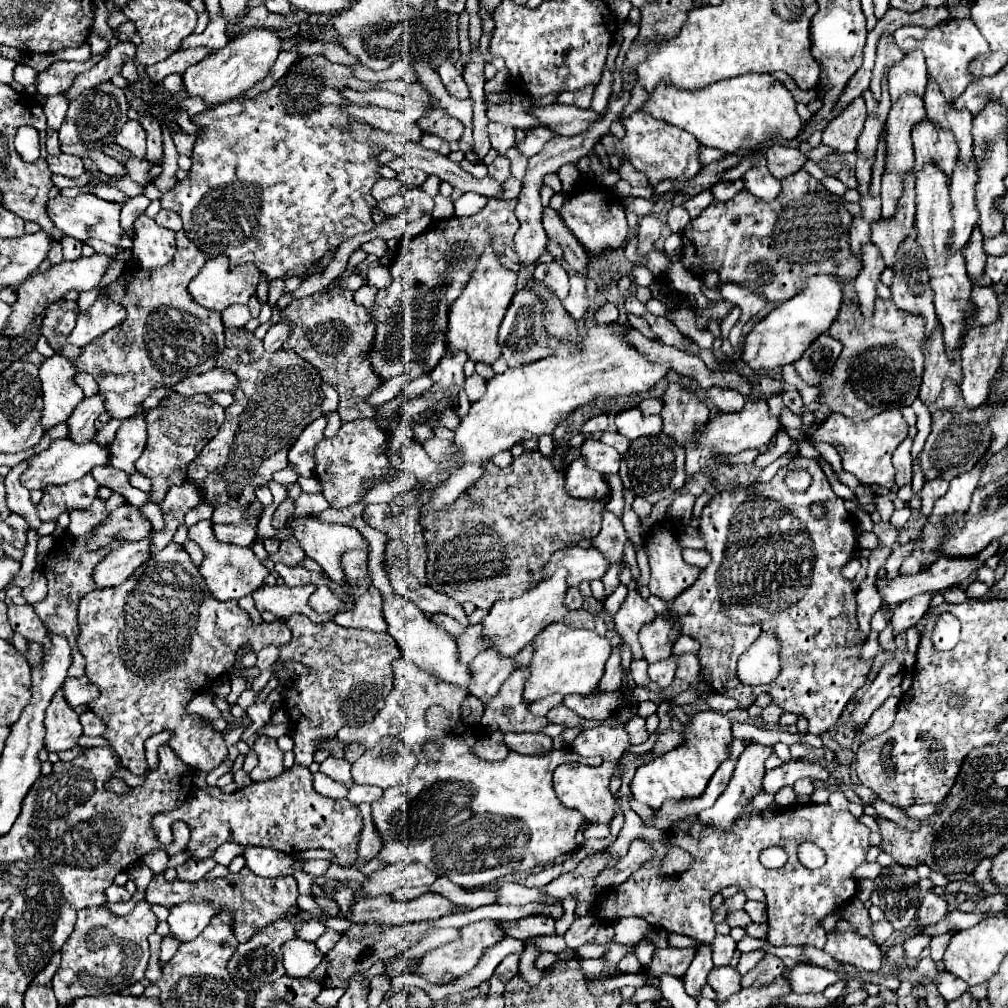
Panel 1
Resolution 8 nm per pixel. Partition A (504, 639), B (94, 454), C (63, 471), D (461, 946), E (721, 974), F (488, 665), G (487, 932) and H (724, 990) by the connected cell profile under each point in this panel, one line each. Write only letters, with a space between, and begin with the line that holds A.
A
B C
D G
E H
F

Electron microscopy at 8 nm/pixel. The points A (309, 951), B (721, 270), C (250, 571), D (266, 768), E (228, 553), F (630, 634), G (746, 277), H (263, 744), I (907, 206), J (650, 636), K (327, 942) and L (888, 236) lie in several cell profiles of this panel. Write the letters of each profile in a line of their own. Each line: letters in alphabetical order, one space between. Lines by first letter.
A
B G
C E
D H
F
I L
J
K

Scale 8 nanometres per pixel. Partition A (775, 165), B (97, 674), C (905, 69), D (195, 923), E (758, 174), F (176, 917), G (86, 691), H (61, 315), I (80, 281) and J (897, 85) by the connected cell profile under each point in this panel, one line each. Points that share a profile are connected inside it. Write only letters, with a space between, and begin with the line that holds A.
A
B
C J
D F
E
G
H
I

